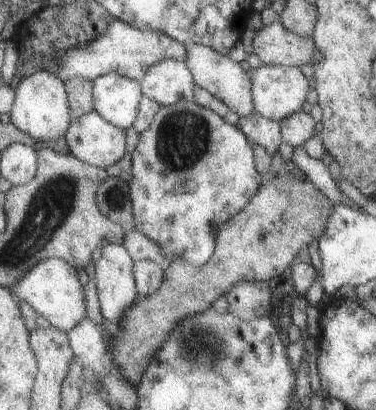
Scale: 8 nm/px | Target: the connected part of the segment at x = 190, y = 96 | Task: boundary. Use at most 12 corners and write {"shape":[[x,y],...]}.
{"shape":[[164,60],[140,80],[163,106],[194,102],[196,82],[185,62]]}

